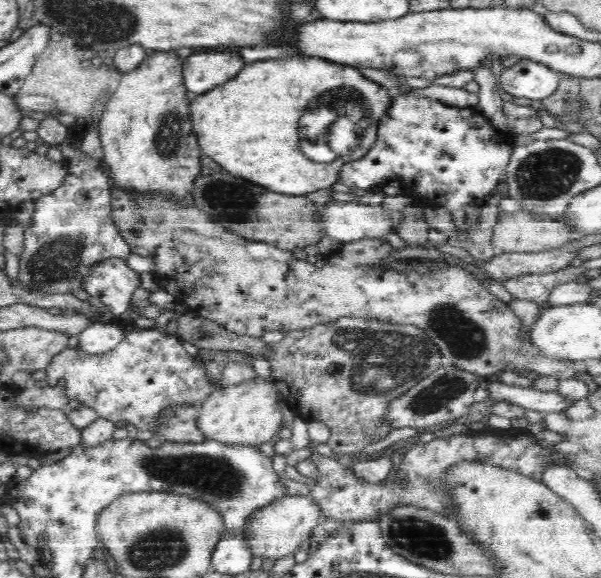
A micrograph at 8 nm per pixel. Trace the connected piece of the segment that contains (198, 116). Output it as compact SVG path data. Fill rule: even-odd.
M316 56L314 59L310 57L290 57L290 59L264 59L264 61L254 61L246 67L242 67L232 79L228 79L226 83L216 85L214 89L200 93L189 100L189 112L191 122L193 123L196 139L200 141L200 147L204 149L204 155L212 157L214 161L218 161L224 169L228 169L232 175L240 175L246 177L254 183L260 183L269 190L276 193L285 193L289 196L302 196L305 193L326 189L338 183L340 173L344 167L362 159L370 148L376 143L379 136L379 125L381 117L392 107L396 93L382 86L368 77L364 77L358 68L328 59L320 59ZM334 85L352 85L356 87L372 105L372 123L366 128L364 137L360 139L358 149L355 149L346 157L340 157L329 163L314 163L308 159L298 143L298 117L302 115L302 111L306 109L308 101L314 99L316 95L320 95L322 91L332 89Z

